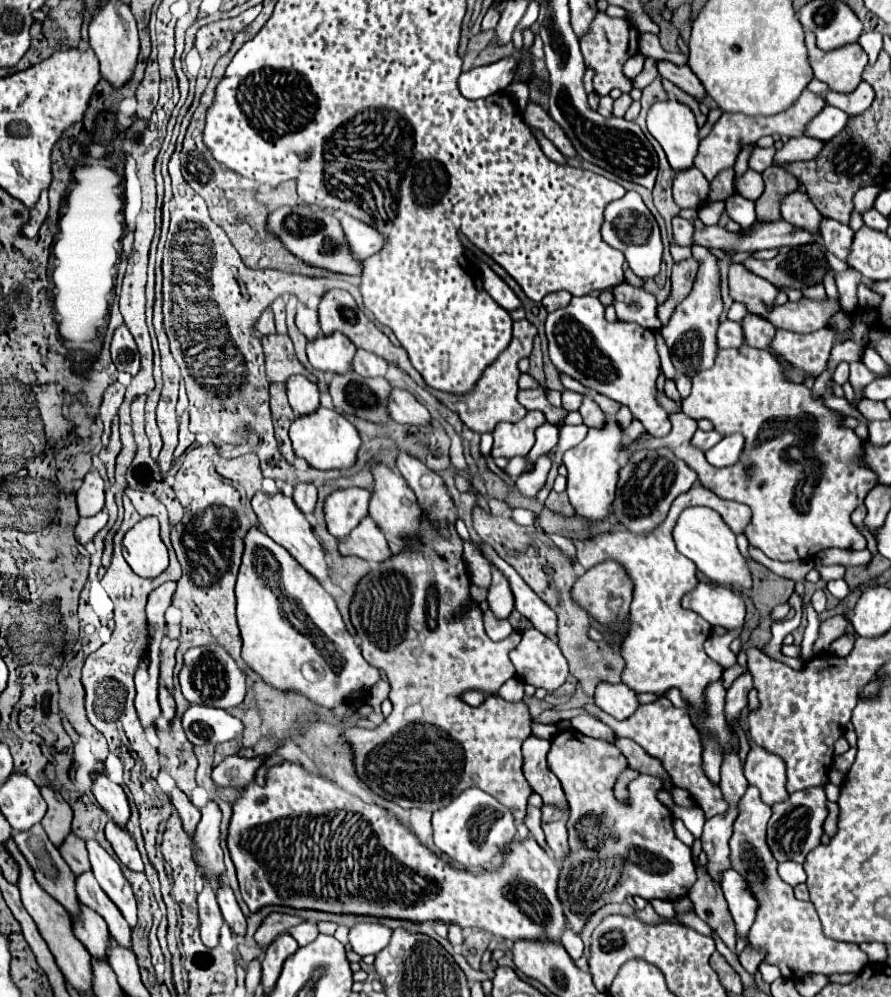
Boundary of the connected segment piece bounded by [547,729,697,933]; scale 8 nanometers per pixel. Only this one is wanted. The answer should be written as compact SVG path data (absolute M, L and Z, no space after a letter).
M563 729L563 731L559 731L553 739L551 739L551 749L549 749L549 753L547 753L547 765L549 765L549 769L559 777L559 781L561 781L561 785L563 785L563 791L565 791L565 795L567 795L567 803L569 803L569 807L571 807L571 815L569 815L569 821L567 821L567 829L569 829L569 845L571 845L571 855L565 859L565 863L563 863L563 869L561 869L561 877L559 877L559 897L561 897L561 903L563 903L563 907L565 907L565 917L567 917L567 921L569 921L569 925L571 925L571 929L575 931L575 933L581 933L581 927L583 927L583 919L587 919L587 917L577 917L579 913L593 913L593 911L597 911L599 907L603 907L605 903L609 903L609 901L617 901L617 903L621 903L627 895L641 895L643 899L667 899L667 901L675 901L675 897L681 897L681 895L687 895L689 893L689 889L693 887L693 883L697 881L697 875L695 875L695 869L693 869L693 855L691 855L691 849L683 843L683 841L679 841L677 839L677 835L675 835L675 831L673 831L673 815L671 815L671 811L665 807L665 805L661 805L659 801L657 801L657 789L661 789L663 787L663 783L661 783L661 779L657 779L657 777L651 777L651 775L639 775L635 781L631 781L629 783L629 801L627 803L621 803L617 797L615 797L615 791L613 791L613 783L615 783L615 779L619 777L619 773L623 773L625 769L627 769L627 759L625 759L625 755L615 747L615 745L611 745L611 743L607 743L607 741L603 741L603 739L595 739L595 737L589 737L589 735L583 735L583 733L579 733L579 731L575 731L575 729Z

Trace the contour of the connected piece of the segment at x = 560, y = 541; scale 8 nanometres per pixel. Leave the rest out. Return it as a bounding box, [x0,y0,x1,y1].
[535,518,575,561]

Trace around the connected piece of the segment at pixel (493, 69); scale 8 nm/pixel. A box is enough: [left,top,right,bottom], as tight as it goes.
[459,53,517,99]

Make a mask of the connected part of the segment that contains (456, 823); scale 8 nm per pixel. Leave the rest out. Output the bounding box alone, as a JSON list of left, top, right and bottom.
[433,787,515,871]

